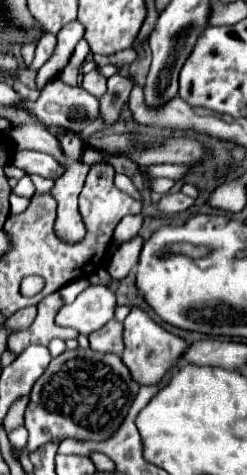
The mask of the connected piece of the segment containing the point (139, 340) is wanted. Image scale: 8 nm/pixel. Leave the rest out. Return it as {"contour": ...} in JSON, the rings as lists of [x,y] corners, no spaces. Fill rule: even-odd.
{"contour":[[[132,307],[130,315],[124,321],[124,353],[122,353],[122,361],[130,369],[130,375],[138,385],[158,385],[166,377],[166,373],[174,365],[178,365],[178,361],[182,359],[186,347],[188,345],[186,345],[184,339],[180,339],[180,337],[168,333],[166,329],[162,329],[140,307]]]}

